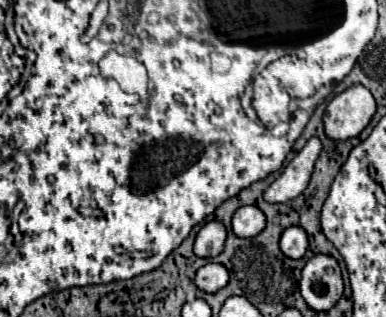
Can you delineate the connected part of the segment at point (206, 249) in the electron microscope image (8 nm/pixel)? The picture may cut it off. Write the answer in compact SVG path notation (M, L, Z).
M208 221L196 235L194 253L198 257L216 257L224 249L226 227L220 221Z

